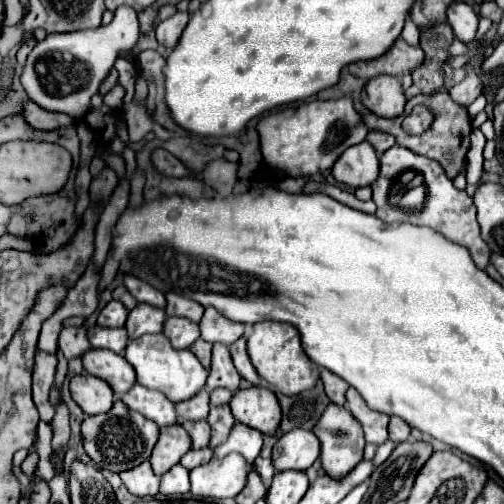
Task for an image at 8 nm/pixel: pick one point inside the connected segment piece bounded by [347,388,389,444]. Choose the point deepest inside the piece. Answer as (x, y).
(374, 424)

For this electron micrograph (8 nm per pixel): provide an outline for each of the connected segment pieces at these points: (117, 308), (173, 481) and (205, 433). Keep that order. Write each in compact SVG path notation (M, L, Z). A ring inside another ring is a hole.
M111 300L101 312L99 312L99 318L97 318L97 324L99 326L109 326L109 328L117 328L117 326L123 326L127 320L127 310L121 302L117 300Z
M177 464L161 476L161 494L183 494L183 492L189 492L189 470Z
M205 420L185 422L185 424L181 424L181 426L183 426L183 428L187 430L187 434L191 436L193 448L195 448L195 450L205 448L205 446L209 444L209 440L211 440L211 428L209 428L209 424L207 424Z

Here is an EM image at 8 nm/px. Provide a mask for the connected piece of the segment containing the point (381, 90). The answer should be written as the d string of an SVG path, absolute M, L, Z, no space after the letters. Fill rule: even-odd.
M379 76L369 80L365 86L365 94L367 94L367 100L363 100L363 104L373 114L381 118L397 118L403 114L407 98L397 78Z

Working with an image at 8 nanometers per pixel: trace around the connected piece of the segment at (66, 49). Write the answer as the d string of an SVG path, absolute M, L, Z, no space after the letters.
M117 8L113 20L107 26L77 30L69 34L49 34L43 42L37 42L21 74L21 84L27 96L49 112L63 112L75 120L81 120L91 106L93 94L97 94L101 82L107 78L115 60L133 50L139 40L139 20L133 8Z

